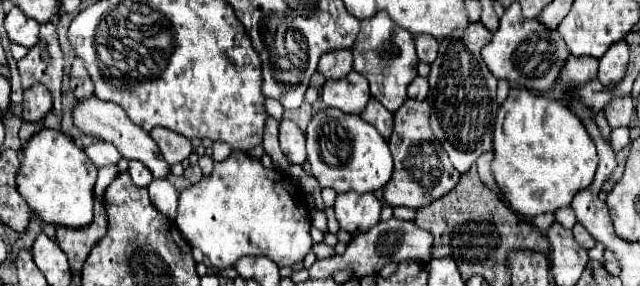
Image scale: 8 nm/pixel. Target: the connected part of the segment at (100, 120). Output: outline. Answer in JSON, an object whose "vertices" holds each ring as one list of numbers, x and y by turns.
{"vertices":[[95,96,89,98,89,100,83,100,75,106,73,110,73,118,75,118,75,124,79,130,83,130,85,134,91,134,93,138,99,138,99,140,107,140,111,142,121,156,125,156,127,160,139,160,143,162,149,172,153,174,153,178,167,178,167,174,171,172,171,166,163,160,157,144,153,142,153,138,149,136,149,132,145,132,143,128,139,128,137,124,133,124,127,114,123,112,123,108,119,108,117,104,113,102,103,102,103,100,97,100]]}

